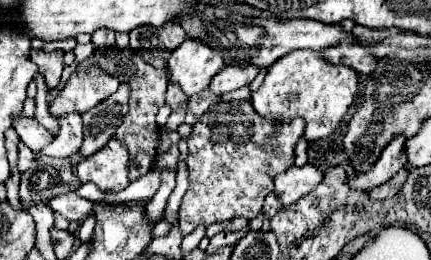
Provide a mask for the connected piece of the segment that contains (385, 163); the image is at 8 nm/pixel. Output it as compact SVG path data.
M405 138L391 140L383 148L379 160L367 172L355 172L353 176L347 178L349 188L353 188L353 190L359 188L359 190L367 190L369 192L371 188L375 188L375 186L391 180L399 172L399 168L407 166L405 164L405 156L401 154L403 146L405 146Z

